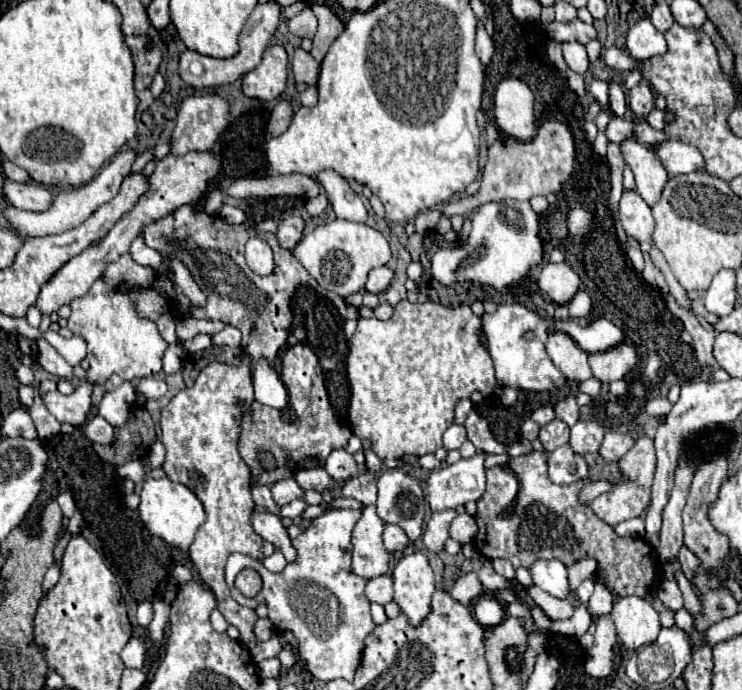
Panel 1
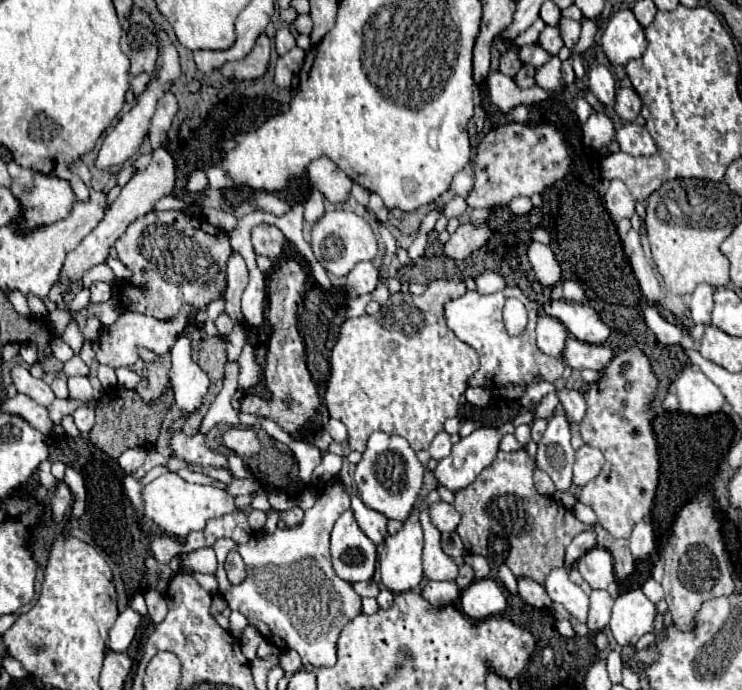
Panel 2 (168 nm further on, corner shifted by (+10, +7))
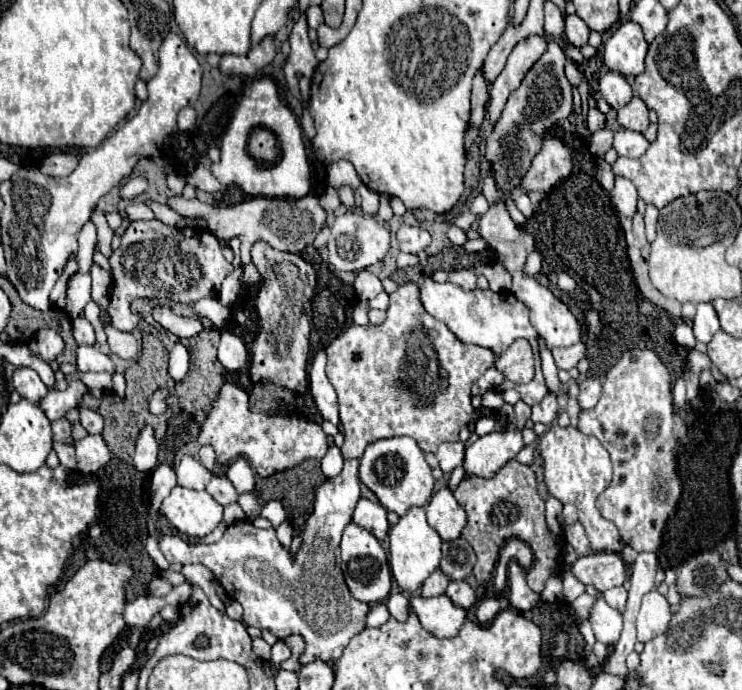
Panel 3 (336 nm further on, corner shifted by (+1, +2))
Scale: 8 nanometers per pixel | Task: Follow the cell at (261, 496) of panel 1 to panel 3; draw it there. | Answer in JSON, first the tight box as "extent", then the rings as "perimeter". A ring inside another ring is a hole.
{"extent":[205,477,237,505],"perimeter":[[[213,477],[211,481],[209,481],[209,485],[205,487],[205,491],[217,501],[217,503],[221,503],[221,505],[231,505],[231,503],[235,503],[237,501],[237,491],[235,491],[235,487],[231,485],[231,481],[229,479],[221,479],[221,477]]]}

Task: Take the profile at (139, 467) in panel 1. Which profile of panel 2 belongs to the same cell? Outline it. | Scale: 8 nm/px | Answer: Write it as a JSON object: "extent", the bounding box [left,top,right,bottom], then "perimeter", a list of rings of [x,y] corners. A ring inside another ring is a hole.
{"extent":[118,448,146,474],"perimeter":[[[144,448],[126,450],[126,452],[120,454],[118,464],[120,464],[120,468],[122,468],[126,474],[134,474],[134,472],[144,464],[144,456],[146,456],[146,450],[144,450]]]}

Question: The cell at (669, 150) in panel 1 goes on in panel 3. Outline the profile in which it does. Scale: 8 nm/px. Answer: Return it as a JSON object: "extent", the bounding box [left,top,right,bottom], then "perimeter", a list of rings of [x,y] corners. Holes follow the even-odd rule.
{"extent":[613,129,649,157],"perimeter":[[[619,129],[613,137],[613,149],[619,157],[641,157],[649,147],[649,141],[635,131]]]}

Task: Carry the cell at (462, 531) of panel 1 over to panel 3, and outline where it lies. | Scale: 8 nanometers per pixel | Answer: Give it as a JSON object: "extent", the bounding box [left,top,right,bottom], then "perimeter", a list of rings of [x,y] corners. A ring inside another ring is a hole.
{"extent":[425,487,467,541],"perimeter":[[[441,487],[439,491],[435,491],[425,505],[425,511],[429,525],[439,533],[443,541],[457,539],[467,523],[465,509],[457,503],[449,487]]]}

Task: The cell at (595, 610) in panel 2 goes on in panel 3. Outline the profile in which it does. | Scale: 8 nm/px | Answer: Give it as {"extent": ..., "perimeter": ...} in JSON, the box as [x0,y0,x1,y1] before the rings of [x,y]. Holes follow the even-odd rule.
{"extent":[605,585,627,611],"perimeter":[[[621,585],[621,587],[613,587],[613,589],[607,589],[605,593],[605,601],[611,605],[611,607],[615,607],[615,609],[619,609],[619,611],[625,611],[625,601],[627,601],[627,589]]]}

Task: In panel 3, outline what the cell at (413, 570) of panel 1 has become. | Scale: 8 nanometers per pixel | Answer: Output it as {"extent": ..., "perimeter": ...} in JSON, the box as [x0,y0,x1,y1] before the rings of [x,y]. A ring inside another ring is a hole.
{"extent":[389,507,441,591],"perimeter":[[[411,507],[397,525],[389,529],[389,565],[397,585],[405,591],[417,591],[423,581],[439,567],[441,561],[441,537],[427,523],[423,507]]]}

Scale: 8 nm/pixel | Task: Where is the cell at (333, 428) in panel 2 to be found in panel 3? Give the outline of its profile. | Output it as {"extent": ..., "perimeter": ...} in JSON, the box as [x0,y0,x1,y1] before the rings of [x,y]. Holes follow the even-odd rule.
{"extent":[309,349,339,425],"perimeter":[[[319,349],[313,359],[311,373],[309,373],[309,389],[311,389],[311,395],[315,399],[315,405],[321,411],[323,419],[329,419],[331,423],[339,425],[337,393],[325,375],[325,349]]]}

